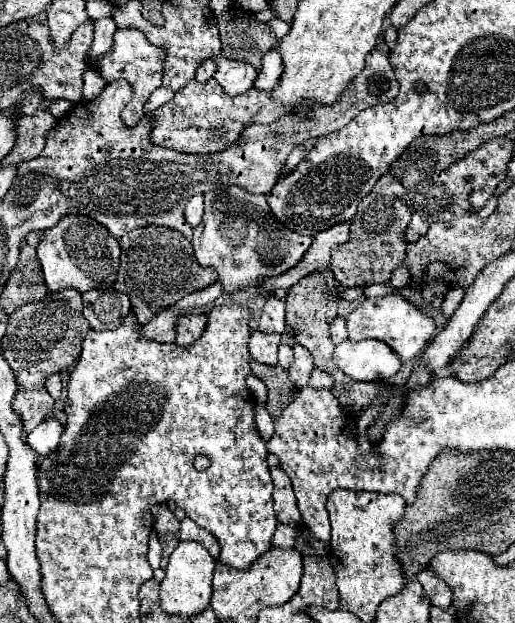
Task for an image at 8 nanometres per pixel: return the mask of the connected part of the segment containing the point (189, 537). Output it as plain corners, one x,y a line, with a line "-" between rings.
188,517
182,521
180,541
198,541
198,543
202,543
202,545
210,551
210,555
212,555
214,559
218,559
218,555
220,555
220,545
218,545
218,541
210,535
210,531
198,527
198,525
196,525
192,519
188,519

